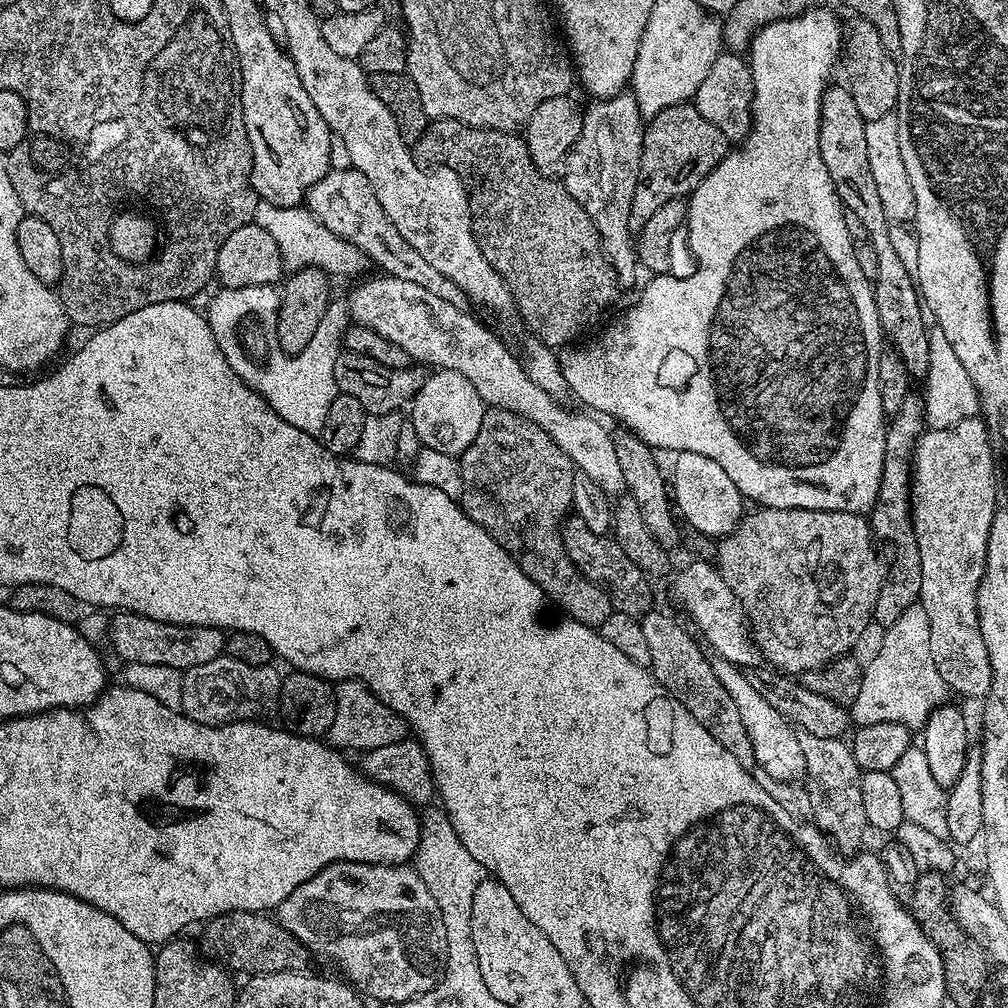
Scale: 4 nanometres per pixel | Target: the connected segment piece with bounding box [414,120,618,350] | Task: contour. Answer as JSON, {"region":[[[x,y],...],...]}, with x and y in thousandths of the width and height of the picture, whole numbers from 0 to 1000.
{"region":[[[429,119],[417,134],[417,138],[412,140],[411,154],[414,160],[420,161],[422,164],[439,165],[450,169],[450,173],[454,173],[454,177],[458,181],[458,185],[464,193],[464,203],[468,209],[468,229],[472,232],[474,244],[478,248],[482,260],[486,260],[486,264],[490,268],[494,268],[494,272],[502,280],[502,284],[508,293],[508,299],[512,302],[515,316],[520,316],[521,323],[532,332],[529,334],[531,334],[535,340],[549,347],[555,347],[566,342],[568,338],[570,338],[567,336],[569,336],[582,321],[589,320],[590,317],[610,300],[611,289],[613,289],[611,273],[605,264],[605,260],[599,254],[599,249],[597,248],[595,237],[593,236],[593,228],[589,224],[585,212],[581,212],[581,208],[577,208],[575,201],[568,196],[555,178],[547,175],[539,175],[538,172],[532,170],[530,161],[526,157],[524,140],[519,134],[513,133],[512,131],[495,131],[489,127],[467,127],[465,123],[459,123],[453,119]]]}

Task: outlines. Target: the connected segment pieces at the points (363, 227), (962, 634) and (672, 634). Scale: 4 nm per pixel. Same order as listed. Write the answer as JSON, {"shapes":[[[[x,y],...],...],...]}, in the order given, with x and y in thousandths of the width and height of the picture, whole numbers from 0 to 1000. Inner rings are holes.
{"shapes":[[[[350,166],[329,167],[319,178],[312,181],[312,185],[304,195],[304,205],[312,217],[319,220],[319,224],[323,224],[323,228],[335,232],[341,238],[355,244],[355,248],[362,250],[366,259],[377,265],[378,271],[391,276],[399,276],[402,280],[411,280],[414,284],[427,288],[427,292],[435,292],[435,296],[442,296],[442,300],[447,302],[459,303],[461,301],[460,289],[454,284],[450,284],[450,280],[446,280],[438,272],[435,272],[435,268],[431,268],[431,264],[427,264],[427,260],[423,260],[423,256],[419,256],[419,252],[415,252],[415,248],[411,248],[411,244],[407,244],[407,240],[403,240],[403,236],[399,236],[399,232],[395,232],[395,224],[391,224],[391,220],[387,220],[383,208],[379,208],[379,204],[367,185],[363,173],[359,173],[355,168]]],[[[963,415],[941,425],[921,425],[913,432],[905,447],[905,525],[911,538],[915,562],[915,585],[912,599],[923,613],[923,649],[931,669],[945,688],[952,690],[979,691],[984,680],[982,649],[974,637],[970,617],[970,585],[978,565],[978,546],[982,534],[982,518],[988,505],[990,461],[980,436],[975,416]]],[[[642,607],[641,610],[634,612],[634,617],[645,644],[645,666],[648,673],[670,694],[677,696],[677,700],[681,700],[681,704],[688,708],[693,718],[716,741],[724,744],[728,752],[732,752],[737,762],[749,763],[750,753],[748,740],[744,740],[744,728],[740,728],[740,720],[736,720],[736,712],[732,708],[732,700],[728,700],[728,692],[724,692],[724,688],[720,688],[720,681],[712,677],[706,664],[706,655],[698,652],[699,644],[695,636],[686,626],[683,628],[663,607]]]]}

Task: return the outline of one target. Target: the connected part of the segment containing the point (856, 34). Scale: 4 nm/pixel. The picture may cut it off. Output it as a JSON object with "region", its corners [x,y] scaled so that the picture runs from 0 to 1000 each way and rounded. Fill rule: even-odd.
{"region":[[[849,18],[846,24],[840,25],[835,36],[835,64],[841,74],[839,86],[851,105],[858,121],[875,117],[875,113],[886,110],[891,101],[891,77],[893,69],[890,57],[884,56],[871,38],[871,30],[863,22]]]}

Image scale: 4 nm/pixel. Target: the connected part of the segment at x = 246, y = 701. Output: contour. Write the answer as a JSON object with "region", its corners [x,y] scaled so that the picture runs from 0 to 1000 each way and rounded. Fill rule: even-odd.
{"region":[[[226,650],[212,653],[212,657],[204,657],[200,661],[192,661],[182,668],[181,696],[179,702],[183,709],[197,718],[234,718],[237,714],[255,716],[266,712],[275,705],[278,696],[279,668],[273,667],[270,659],[264,661],[244,661],[244,657],[236,657]]]}

